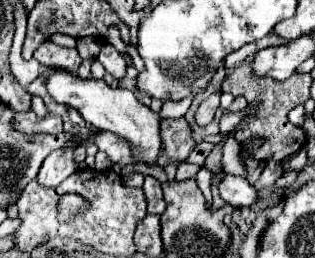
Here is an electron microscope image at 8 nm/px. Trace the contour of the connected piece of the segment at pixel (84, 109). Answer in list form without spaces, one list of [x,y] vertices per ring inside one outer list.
[[[55,69],[49,71],[47,91],[57,103],[65,103],[81,113],[81,117],[93,125],[99,131],[111,131],[119,139],[127,141],[133,153],[133,159],[143,165],[157,165],[157,159],[161,155],[161,137],[159,137],[159,121],[163,118],[181,118],[188,111],[195,95],[190,93],[188,97],[179,101],[167,101],[163,104],[160,112],[153,113],[149,107],[145,107],[141,101],[135,99],[135,93],[129,89],[111,89],[105,81],[95,79],[81,79],[73,77],[67,71]]]

